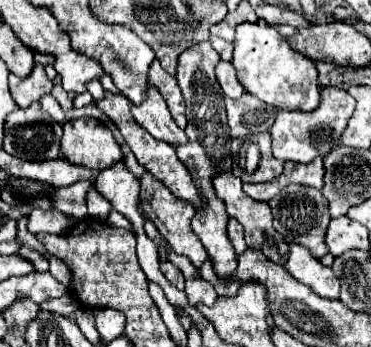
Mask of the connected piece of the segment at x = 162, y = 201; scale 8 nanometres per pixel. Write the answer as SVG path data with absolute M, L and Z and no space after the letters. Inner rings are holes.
M145 173L143 177L139 177L139 181L141 181L141 201L145 205L145 213L149 215L149 219L155 223L155 227L165 237L165 241L171 243L171 249L179 255L189 257L191 263L199 269L199 265L203 265L203 261L207 259L207 251L203 249L199 237L191 229L191 217L195 215L195 207L175 197L159 179L151 177L151 173Z

